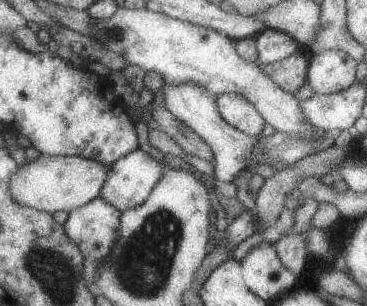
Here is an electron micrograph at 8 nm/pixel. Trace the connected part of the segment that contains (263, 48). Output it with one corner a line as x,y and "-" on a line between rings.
265,28
258,35
257,46
259,54
257,63
259,65
285,60
299,50
299,44
293,36
273,28

